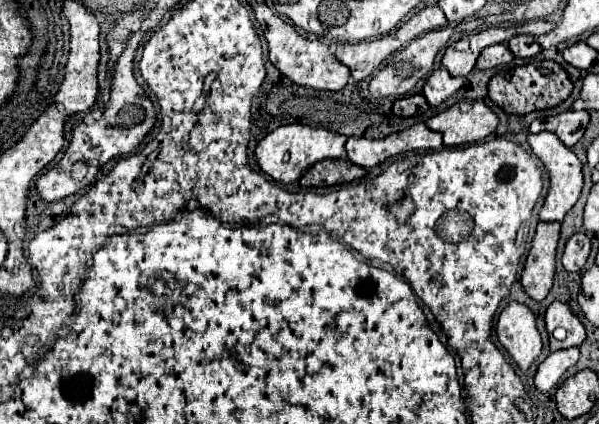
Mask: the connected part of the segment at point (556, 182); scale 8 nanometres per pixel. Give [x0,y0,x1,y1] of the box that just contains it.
[527,133,583,221]

